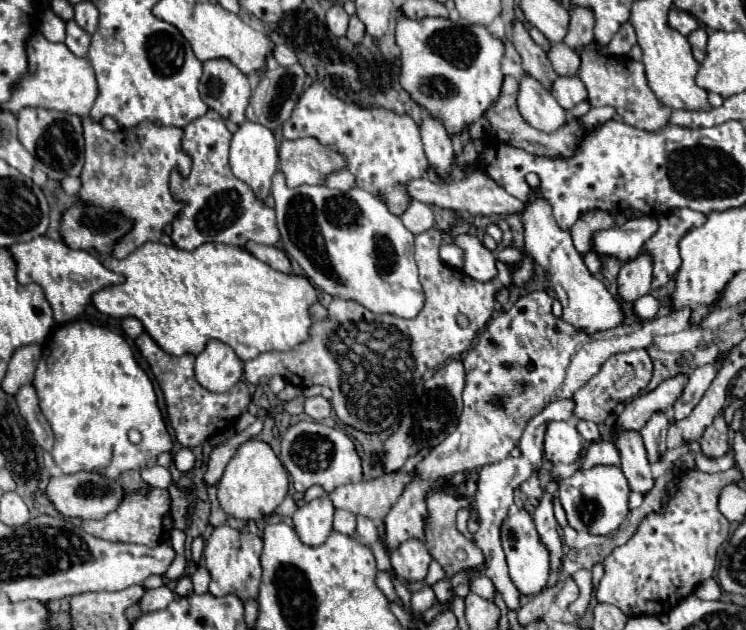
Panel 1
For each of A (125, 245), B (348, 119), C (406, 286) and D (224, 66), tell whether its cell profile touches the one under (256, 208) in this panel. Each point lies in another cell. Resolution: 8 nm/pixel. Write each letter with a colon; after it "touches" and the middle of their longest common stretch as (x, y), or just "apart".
A: touches (180, 175)
B: apart
C: touches (276, 222)
D: touches (217, 112)

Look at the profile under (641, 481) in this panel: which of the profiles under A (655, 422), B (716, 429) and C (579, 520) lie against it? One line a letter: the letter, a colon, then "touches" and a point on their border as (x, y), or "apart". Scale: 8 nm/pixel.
A: touches (644, 447)
B: apart
C: touches (625, 477)

